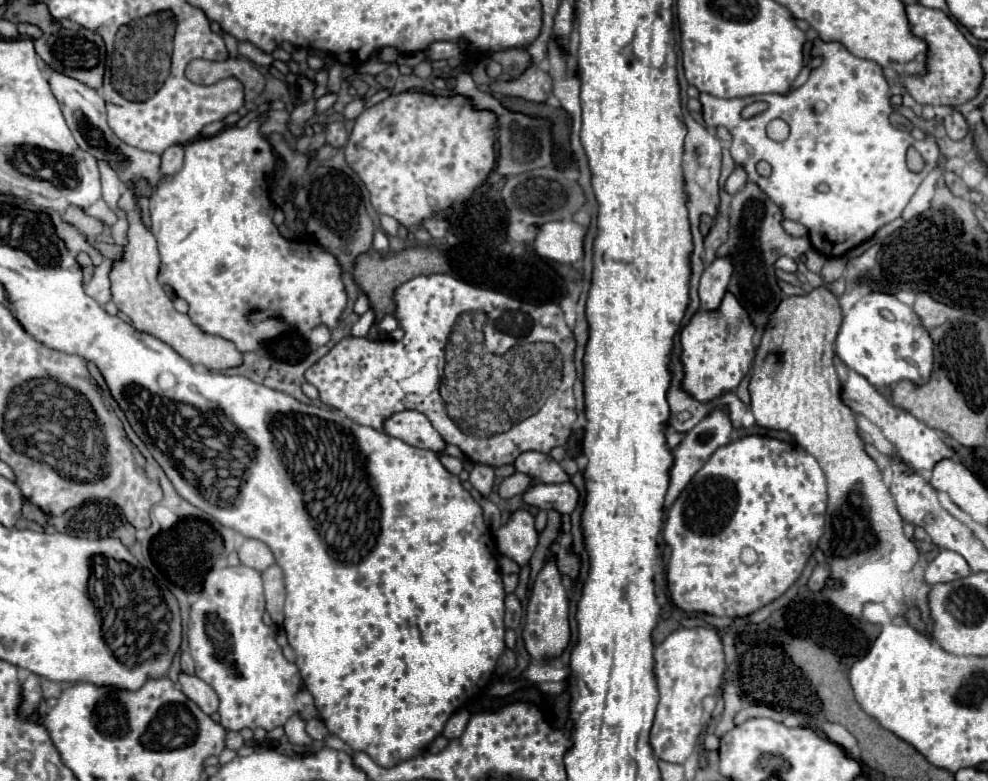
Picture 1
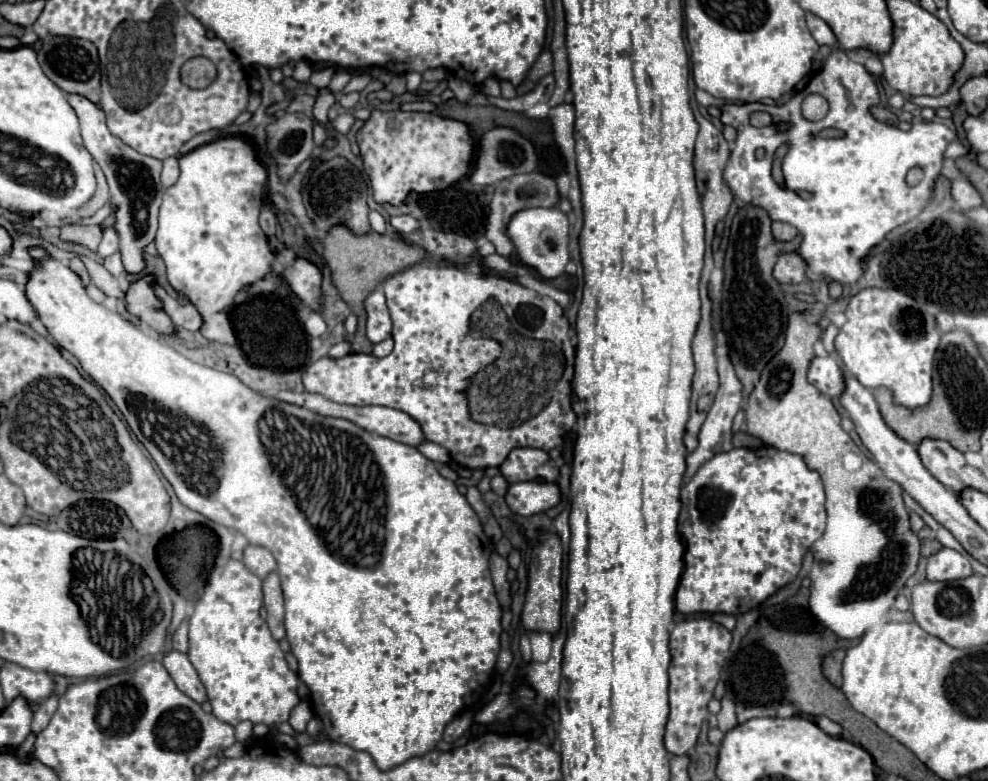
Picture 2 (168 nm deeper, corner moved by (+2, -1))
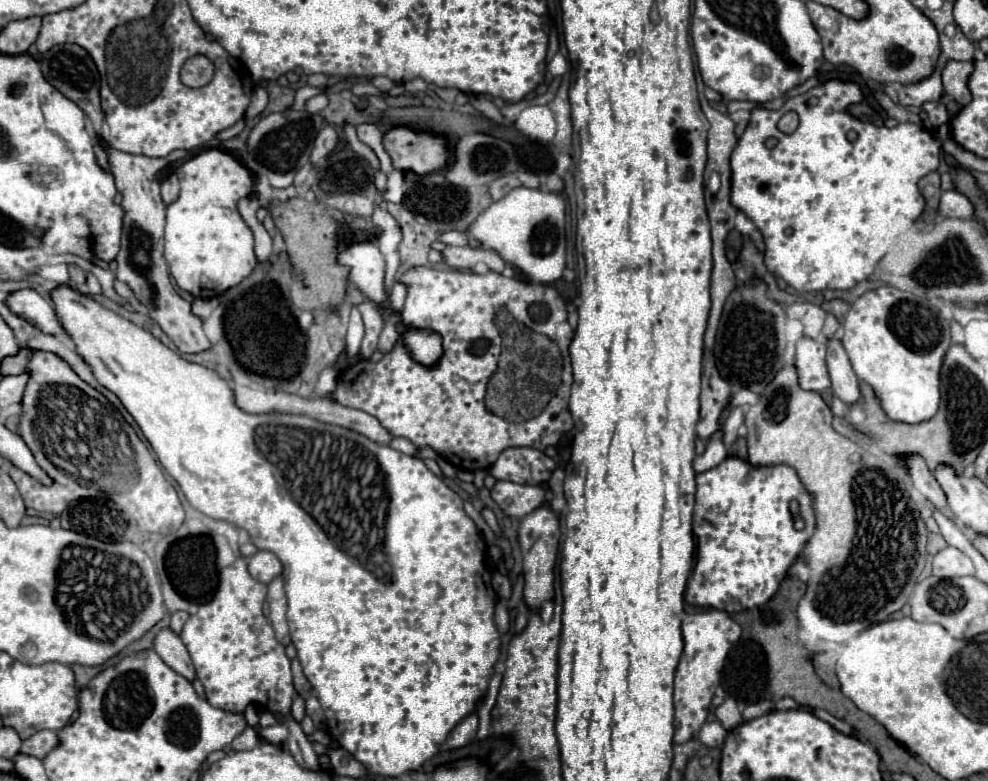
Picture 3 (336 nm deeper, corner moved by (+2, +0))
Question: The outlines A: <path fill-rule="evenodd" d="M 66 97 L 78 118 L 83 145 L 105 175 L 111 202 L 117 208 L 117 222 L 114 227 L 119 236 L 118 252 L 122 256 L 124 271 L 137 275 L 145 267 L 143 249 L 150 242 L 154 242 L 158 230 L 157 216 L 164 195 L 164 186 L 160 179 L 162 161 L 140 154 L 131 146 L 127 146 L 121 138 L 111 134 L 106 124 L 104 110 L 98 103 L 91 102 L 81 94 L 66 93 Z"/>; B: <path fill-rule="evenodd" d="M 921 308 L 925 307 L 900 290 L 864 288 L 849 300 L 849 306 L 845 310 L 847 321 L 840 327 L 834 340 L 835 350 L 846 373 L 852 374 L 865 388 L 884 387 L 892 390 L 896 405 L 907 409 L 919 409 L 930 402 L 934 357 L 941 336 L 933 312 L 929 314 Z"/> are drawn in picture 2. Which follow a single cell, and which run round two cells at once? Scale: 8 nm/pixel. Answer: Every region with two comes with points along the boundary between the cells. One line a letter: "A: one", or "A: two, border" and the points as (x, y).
A: one
B: one

